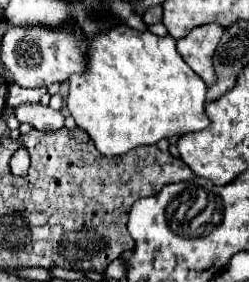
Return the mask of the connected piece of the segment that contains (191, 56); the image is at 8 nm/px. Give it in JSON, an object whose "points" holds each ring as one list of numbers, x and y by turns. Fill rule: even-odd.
{"points":[[209,23,209,25,195,27,187,37,177,41,177,49,179,49,181,57,185,59,185,63,207,85,215,83,215,71,213,71,211,57,215,53,219,39,223,37,223,33,225,33,225,27,221,27,217,23]]}

